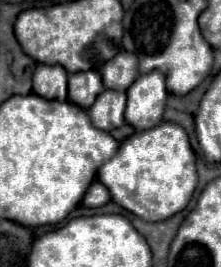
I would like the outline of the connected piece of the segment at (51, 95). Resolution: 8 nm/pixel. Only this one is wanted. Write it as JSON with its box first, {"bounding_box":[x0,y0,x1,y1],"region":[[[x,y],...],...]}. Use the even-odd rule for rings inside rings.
{"bounding_box":[33,64,67,100],"region":[[[37,64],[33,74],[33,94],[45,100],[67,100],[67,72],[63,66]]]}

